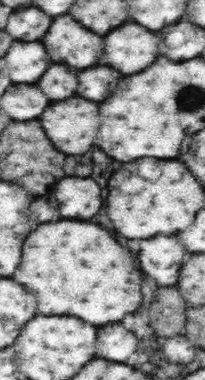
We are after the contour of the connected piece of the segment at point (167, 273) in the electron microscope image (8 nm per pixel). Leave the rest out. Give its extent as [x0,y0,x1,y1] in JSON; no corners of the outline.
[140,236,186,286]

